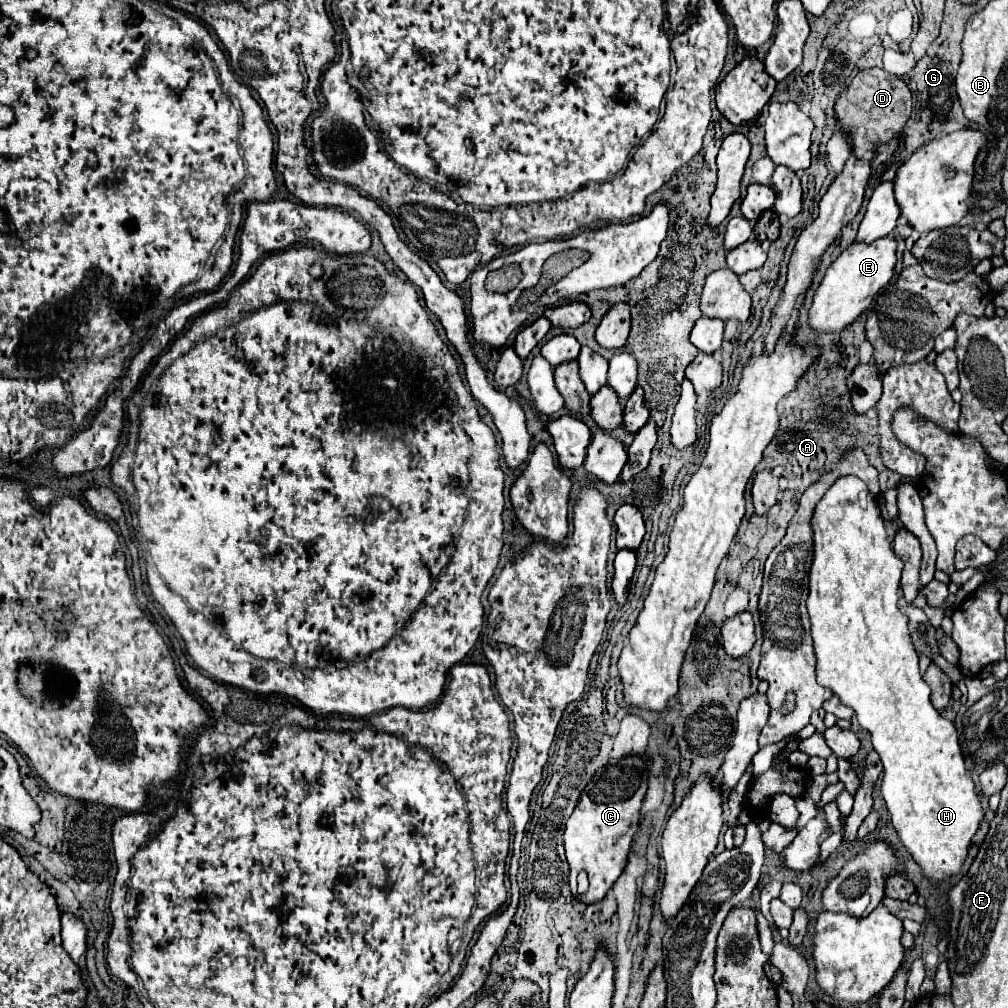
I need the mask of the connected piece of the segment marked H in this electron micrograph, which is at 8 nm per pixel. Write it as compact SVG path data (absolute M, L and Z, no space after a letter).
M844 475L832 483L810 519L814 559L810 567L808 615L812 621L814 651L818 657L818 685L832 689L840 701L856 711L858 723L870 731L872 745L884 765L882 797L902 845L922 867L924 877L940 883L960 871L968 845L984 817L972 779L966 775L964 757L952 721L944 719L930 703L930 687L918 671L918 655L908 635L906 615L898 609L900 573L904 561L894 553L884 529L876 497L858 477Z

